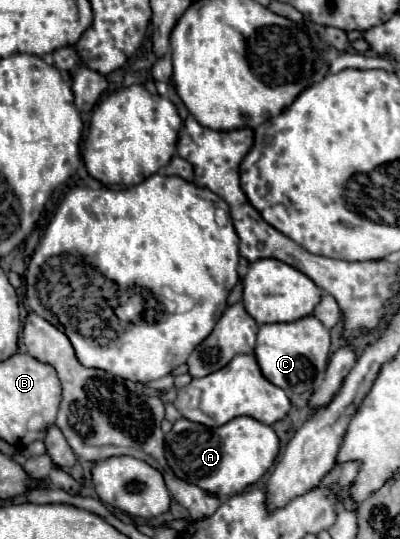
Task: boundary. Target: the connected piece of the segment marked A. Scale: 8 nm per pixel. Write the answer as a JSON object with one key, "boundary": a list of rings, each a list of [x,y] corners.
{"boundary":[[[239,416],[219,428],[207,428],[203,424],[179,418],[173,424],[171,432],[165,436],[165,458],[167,458],[167,464],[173,468],[175,476],[215,496],[221,496],[221,494],[233,496],[243,492],[247,486],[255,484],[273,466],[277,454],[279,454],[279,438],[273,432],[273,428],[267,424],[259,424],[259,420],[251,420],[251,416]]]}

